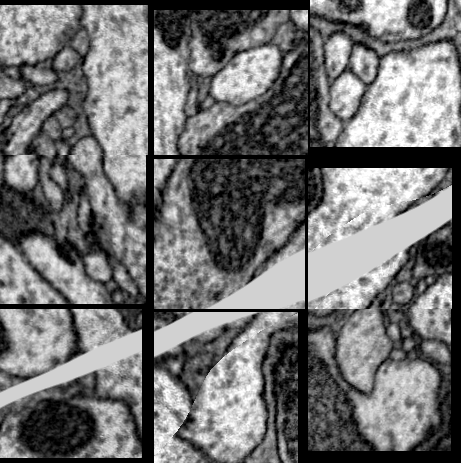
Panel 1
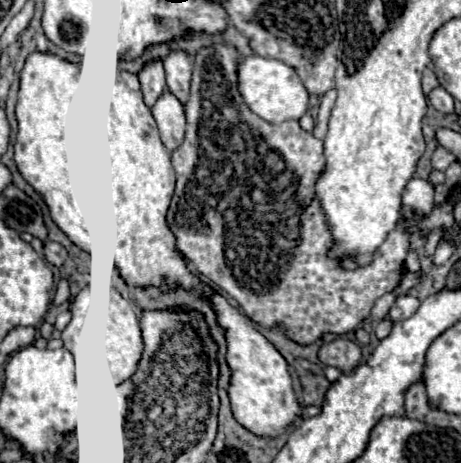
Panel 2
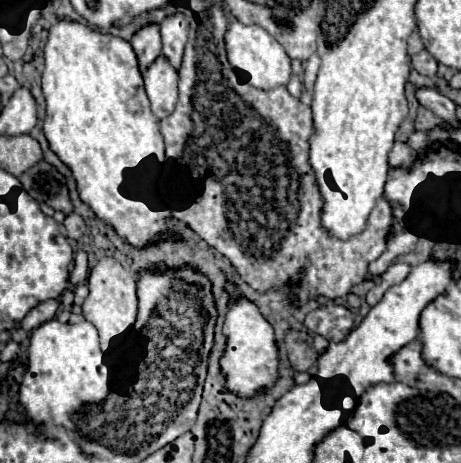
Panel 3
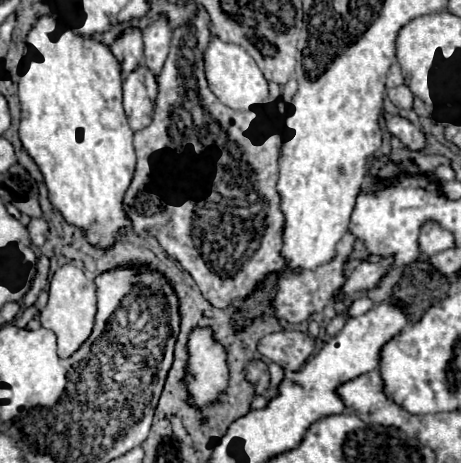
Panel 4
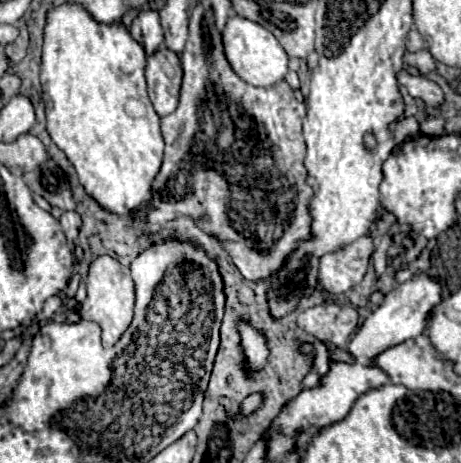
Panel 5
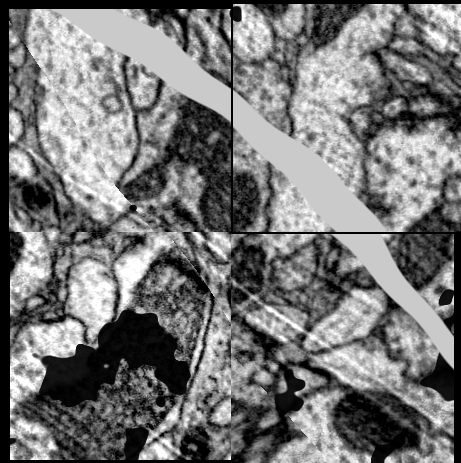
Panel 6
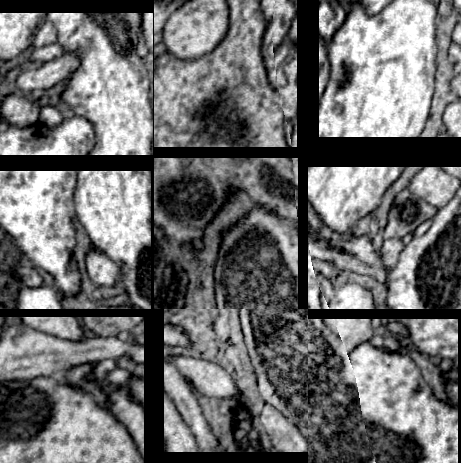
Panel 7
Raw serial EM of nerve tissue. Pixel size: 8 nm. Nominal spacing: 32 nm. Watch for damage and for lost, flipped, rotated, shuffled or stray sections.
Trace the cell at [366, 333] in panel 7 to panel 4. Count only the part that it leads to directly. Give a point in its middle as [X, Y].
[71, 313]

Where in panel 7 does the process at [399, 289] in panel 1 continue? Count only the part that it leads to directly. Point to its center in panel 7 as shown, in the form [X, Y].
[391, 249]

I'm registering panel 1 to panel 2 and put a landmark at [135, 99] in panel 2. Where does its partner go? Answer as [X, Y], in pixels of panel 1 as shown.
[383, 74]

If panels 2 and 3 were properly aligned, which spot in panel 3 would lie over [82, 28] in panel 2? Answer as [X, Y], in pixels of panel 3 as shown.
[102, 2]

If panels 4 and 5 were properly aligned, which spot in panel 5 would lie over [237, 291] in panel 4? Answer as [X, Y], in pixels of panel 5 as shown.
[275, 269]

